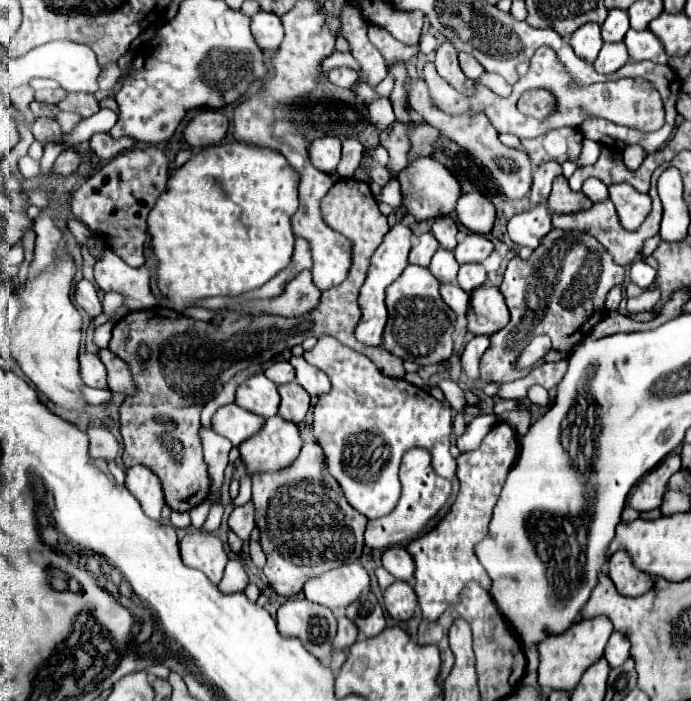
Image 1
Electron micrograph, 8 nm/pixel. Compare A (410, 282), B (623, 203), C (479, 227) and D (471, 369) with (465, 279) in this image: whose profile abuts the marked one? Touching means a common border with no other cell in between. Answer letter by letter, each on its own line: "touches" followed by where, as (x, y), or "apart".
A: apart
B: apart
C: apart
D: apart

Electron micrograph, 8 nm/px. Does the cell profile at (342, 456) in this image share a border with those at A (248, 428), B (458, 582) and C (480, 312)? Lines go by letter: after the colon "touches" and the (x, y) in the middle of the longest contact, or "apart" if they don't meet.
A: apart
B: touches (456, 468)
C: apart

